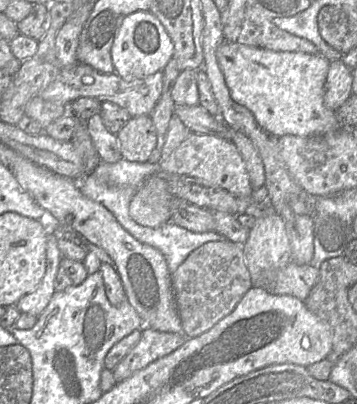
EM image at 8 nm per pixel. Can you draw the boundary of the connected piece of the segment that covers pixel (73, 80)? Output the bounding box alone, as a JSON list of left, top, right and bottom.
[39,62,163,117]

